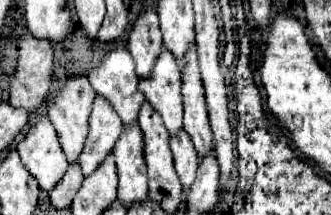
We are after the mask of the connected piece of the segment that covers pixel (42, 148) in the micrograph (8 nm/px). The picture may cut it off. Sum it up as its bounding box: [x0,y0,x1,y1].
[17,113,69,193]

